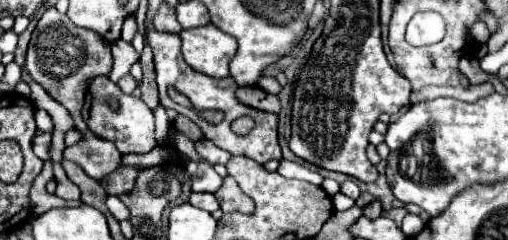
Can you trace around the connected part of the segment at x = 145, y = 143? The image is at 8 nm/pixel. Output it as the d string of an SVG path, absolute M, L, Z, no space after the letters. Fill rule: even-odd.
M96 76L92 80L92 84L88 86L84 108L82 108L82 118L84 118L86 126L98 138L114 142L114 146L122 154L128 154L128 152L146 154L146 152L150 152L156 146L156 140L154 140L154 114L152 114L152 110L140 98L122 94L122 90L114 82L110 82L106 76ZM112 96L118 100L118 108L116 110L112 110L110 104L108 104L108 98L112 98Z

